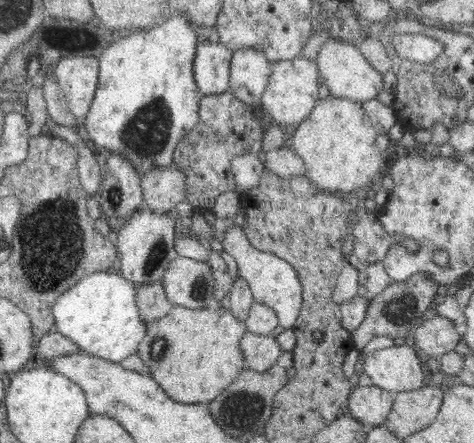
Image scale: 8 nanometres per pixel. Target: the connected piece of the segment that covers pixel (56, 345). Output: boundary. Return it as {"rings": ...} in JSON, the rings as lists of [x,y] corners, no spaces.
{"rings":[[[52,330],[41,337],[37,341],[37,345],[34,345],[33,342],[33,351],[31,351],[33,359],[27,361],[20,370],[43,367],[43,363],[51,363],[55,358],[71,355],[71,353],[78,353],[79,351],[81,349],[73,344],[69,338],[59,331]]]}

